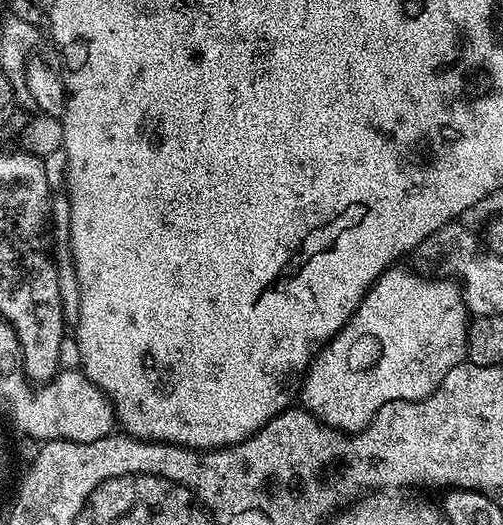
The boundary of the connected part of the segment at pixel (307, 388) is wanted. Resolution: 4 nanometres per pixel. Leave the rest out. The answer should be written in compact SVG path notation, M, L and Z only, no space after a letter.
M392 265L383 272L383 276L367 290L361 305L349 317L349 321L337 332L331 340L324 343L319 349L318 355L311 361L301 379L301 406L304 411L313 413L324 423L326 427L335 427L339 431L354 433L365 429L369 425L371 416L375 414L375 409L381 405L389 405L389 401L401 401L402 399L423 399L427 395L432 395L441 385L448 367L455 366L456 362L462 360L465 355L465 318L468 309L463 304L463 292L458 282L447 277L424 277L422 274L414 275L411 271L406 271L403 265Z

